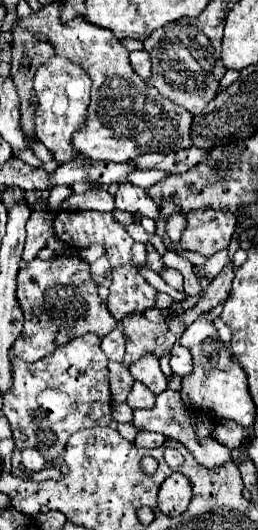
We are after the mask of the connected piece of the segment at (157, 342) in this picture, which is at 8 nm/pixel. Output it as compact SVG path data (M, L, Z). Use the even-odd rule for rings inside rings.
M128 314L128 318L122 318L120 324L124 326L126 338L126 366L136 362L146 352L162 356L162 352L170 350L176 342L176 336L166 328L164 322L152 324L144 318L144 314Z

